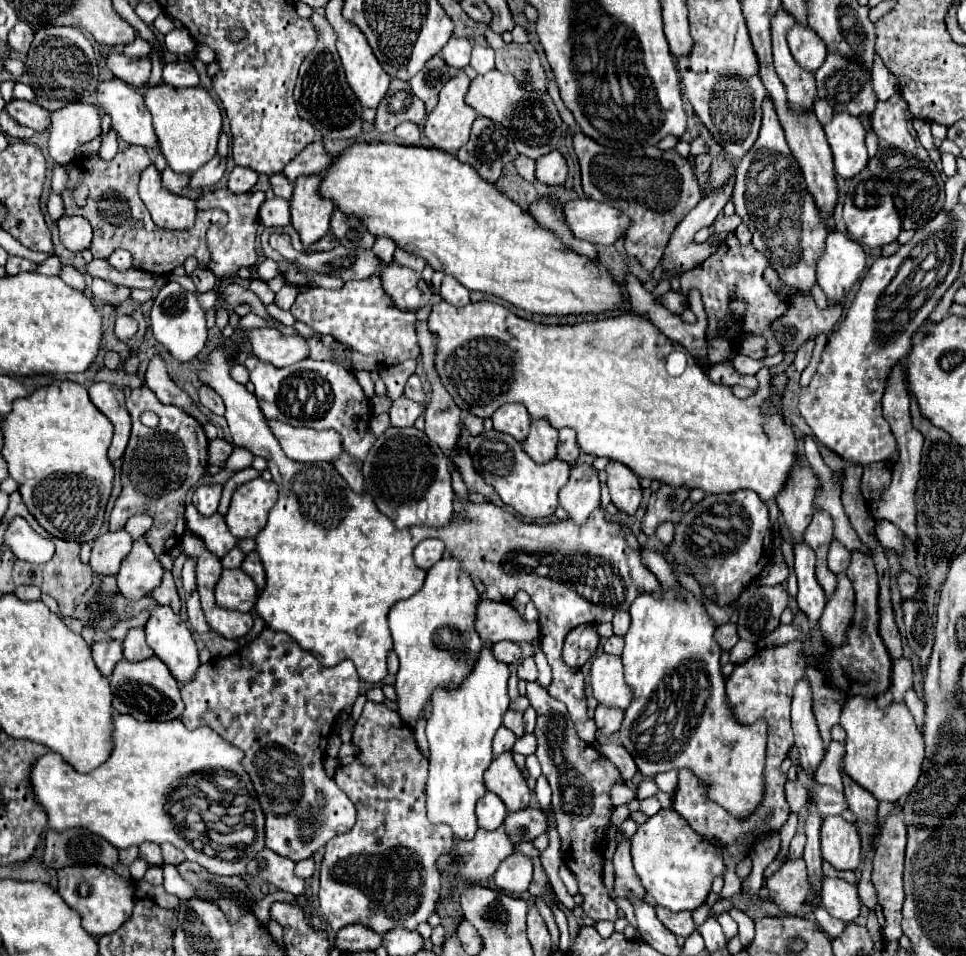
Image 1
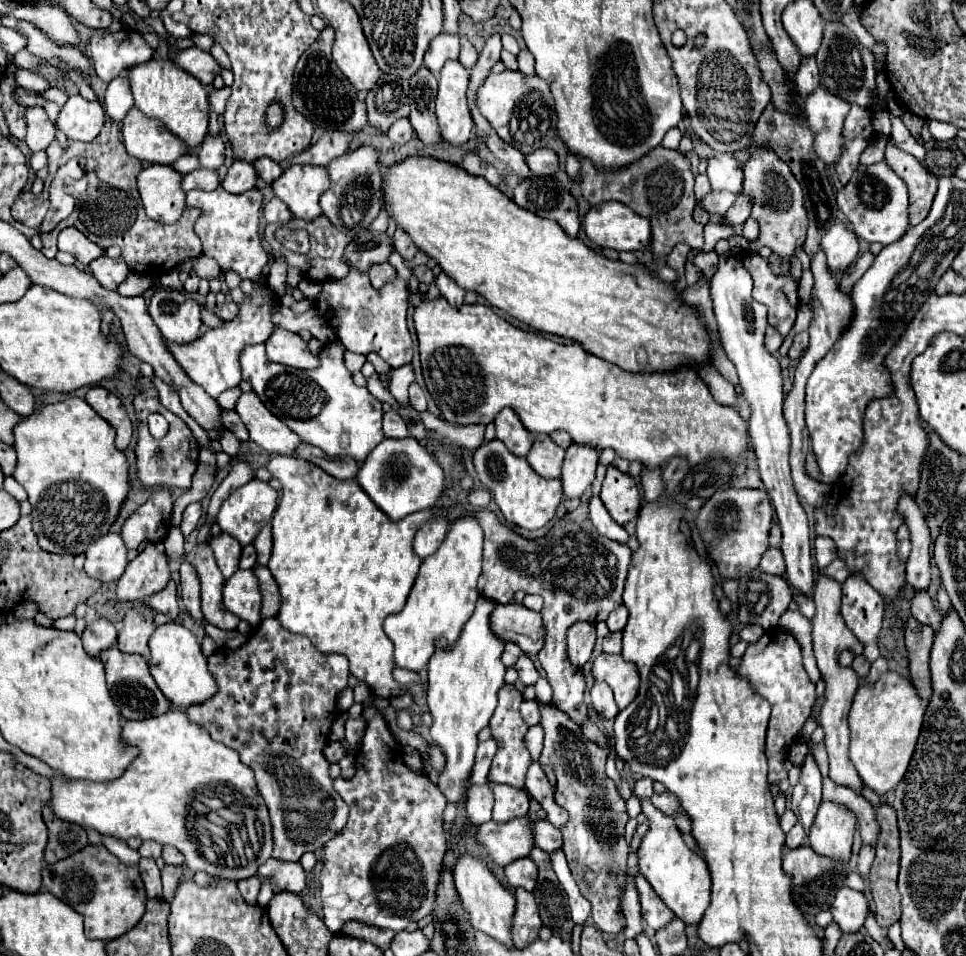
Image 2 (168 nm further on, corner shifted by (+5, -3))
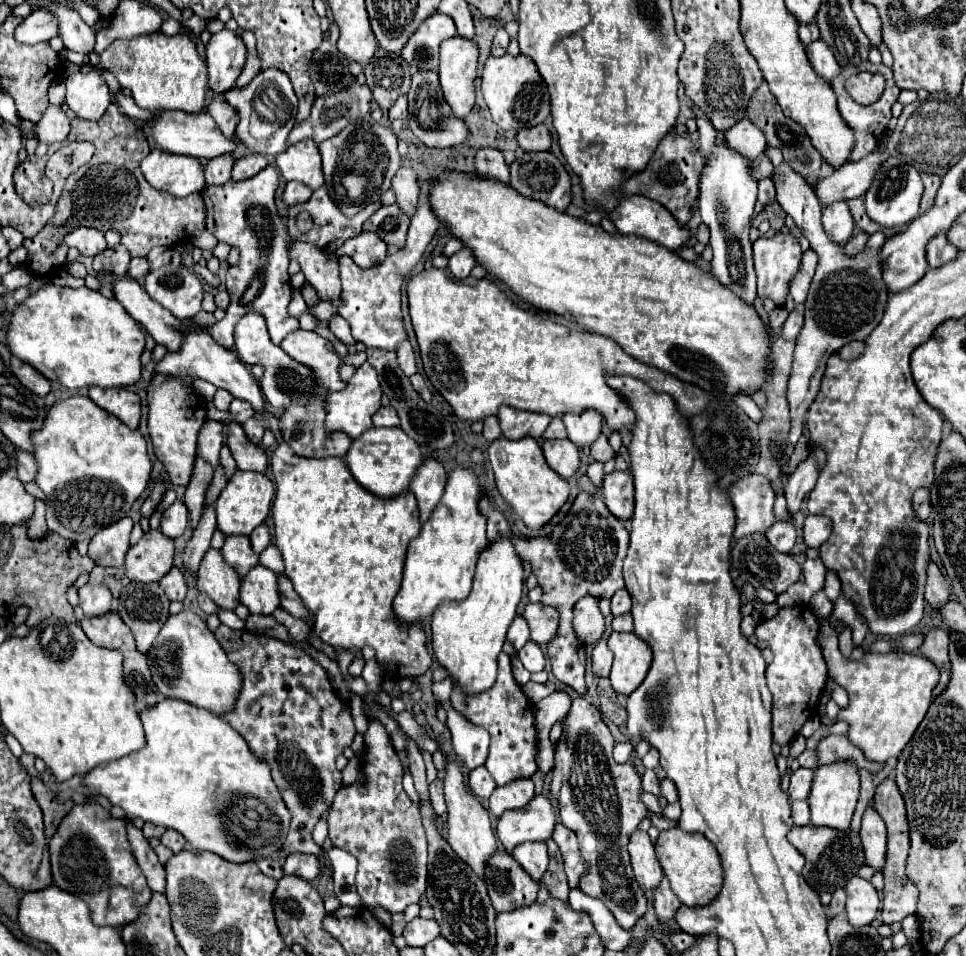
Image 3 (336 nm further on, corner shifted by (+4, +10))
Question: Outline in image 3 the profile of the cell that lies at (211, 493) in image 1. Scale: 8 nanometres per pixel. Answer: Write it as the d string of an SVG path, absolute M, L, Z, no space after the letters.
M175 500L161 518L161 532L169 538L179 538L189 522L189 512L181 500Z

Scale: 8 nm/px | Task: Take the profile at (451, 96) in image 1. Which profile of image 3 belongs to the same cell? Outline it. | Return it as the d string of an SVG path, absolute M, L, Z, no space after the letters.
M453 36L441 44L439 80L447 104L455 116L465 118L475 106L479 46L463 36Z

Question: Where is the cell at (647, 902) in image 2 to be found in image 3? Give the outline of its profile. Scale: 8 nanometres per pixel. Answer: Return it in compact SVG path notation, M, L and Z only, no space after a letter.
M635 830L631 834L629 856L637 882L647 890L655 890L659 886L659 880L663 878L663 870L655 854L655 844L651 842L647 832Z

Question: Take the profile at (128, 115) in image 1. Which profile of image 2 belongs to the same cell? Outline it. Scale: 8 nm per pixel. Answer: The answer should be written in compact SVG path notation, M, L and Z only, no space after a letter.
M132 107L122 121L122 141L132 157L148 163L172 165L180 155L186 155L186 149L178 145L178 139L174 139L168 129L150 121L136 107Z

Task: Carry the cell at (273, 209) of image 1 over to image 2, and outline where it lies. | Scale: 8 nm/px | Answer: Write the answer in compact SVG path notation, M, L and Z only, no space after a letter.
M272 197L266 205L264 205L264 219L266 223L288 223L290 211L286 209L286 205L282 205L282 201L278 201L278 197Z

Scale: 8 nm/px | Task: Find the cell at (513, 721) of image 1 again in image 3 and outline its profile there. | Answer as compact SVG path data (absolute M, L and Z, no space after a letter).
M505 652L499 654L497 666L499 666L497 680L489 690L473 694L473 696L465 696L467 710L463 712L463 716L473 726L485 728L491 734L489 758L487 758L485 766L491 772L491 776L495 778L497 786L503 786L513 780L531 778L537 772L537 762L535 762L537 730L535 730L532 703L523 694L521 686L515 682L515 678L511 674L511 660Z

